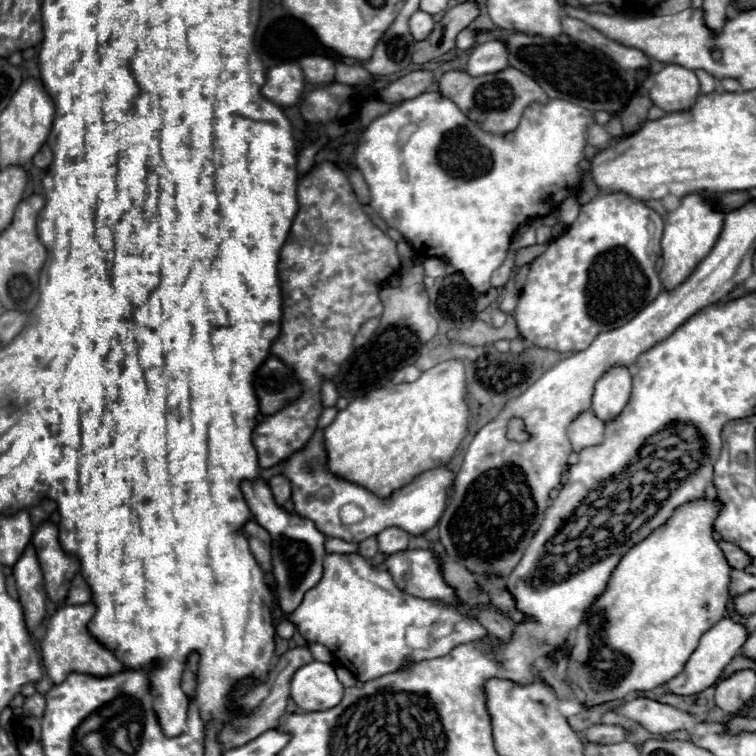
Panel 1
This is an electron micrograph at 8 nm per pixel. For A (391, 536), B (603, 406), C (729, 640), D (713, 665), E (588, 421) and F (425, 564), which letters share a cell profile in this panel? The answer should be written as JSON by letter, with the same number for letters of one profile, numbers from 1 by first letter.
{"A":1,"B":2,"C":3,"D":3,"E":4,"F":5}

